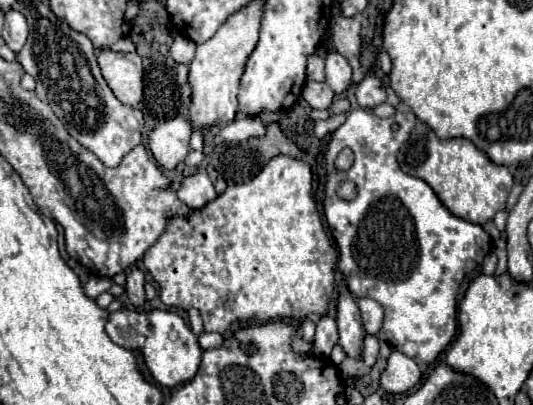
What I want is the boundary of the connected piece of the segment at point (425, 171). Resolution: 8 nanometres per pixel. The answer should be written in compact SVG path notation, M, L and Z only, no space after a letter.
M416 122L412 128L410 138L398 152L398 164L406 174L430 184L452 214L474 224L492 220L494 214L506 206L506 198L514 184L514 176L508 166L494 164L480 148L476 148L476 144L466 138L440 140L424 122Z

